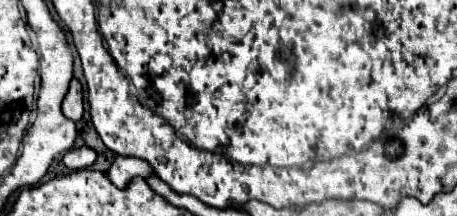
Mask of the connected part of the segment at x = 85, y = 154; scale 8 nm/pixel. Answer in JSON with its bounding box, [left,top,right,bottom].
[63,146,95,170]

